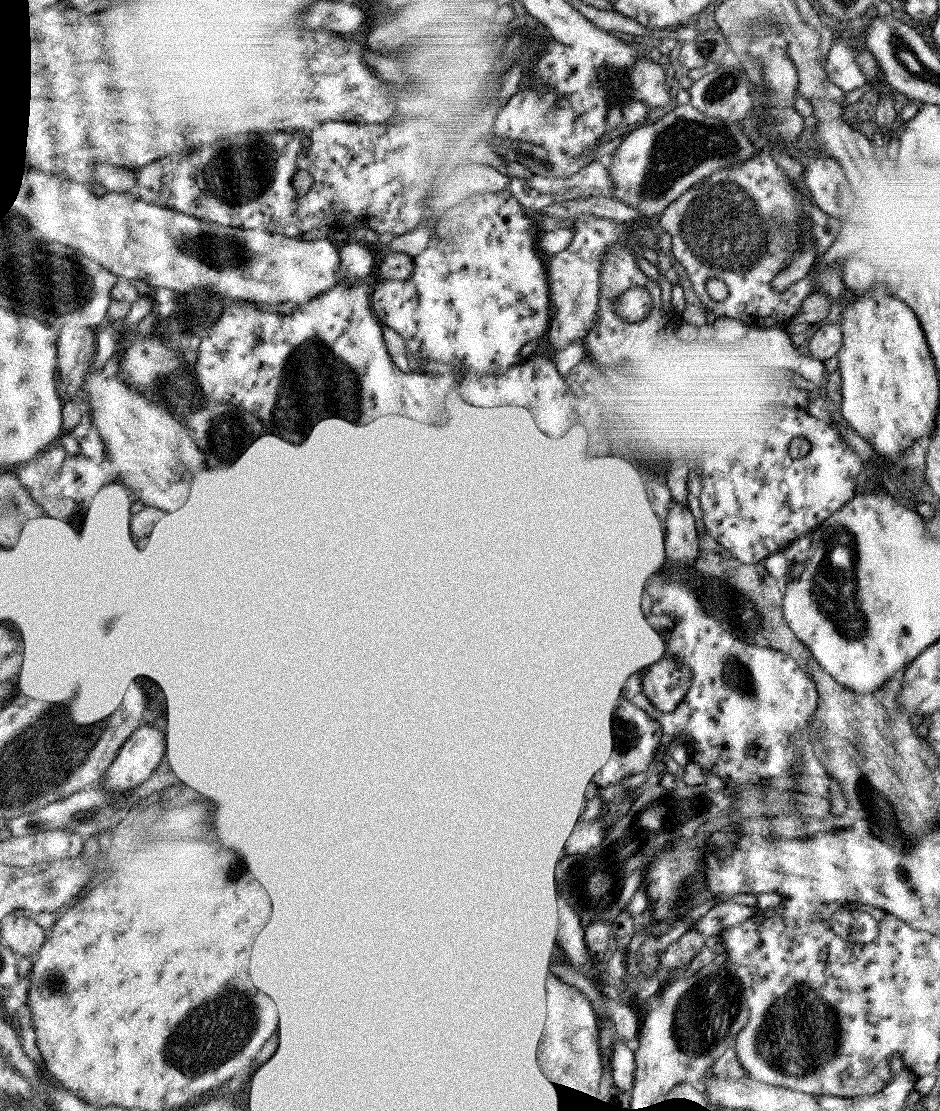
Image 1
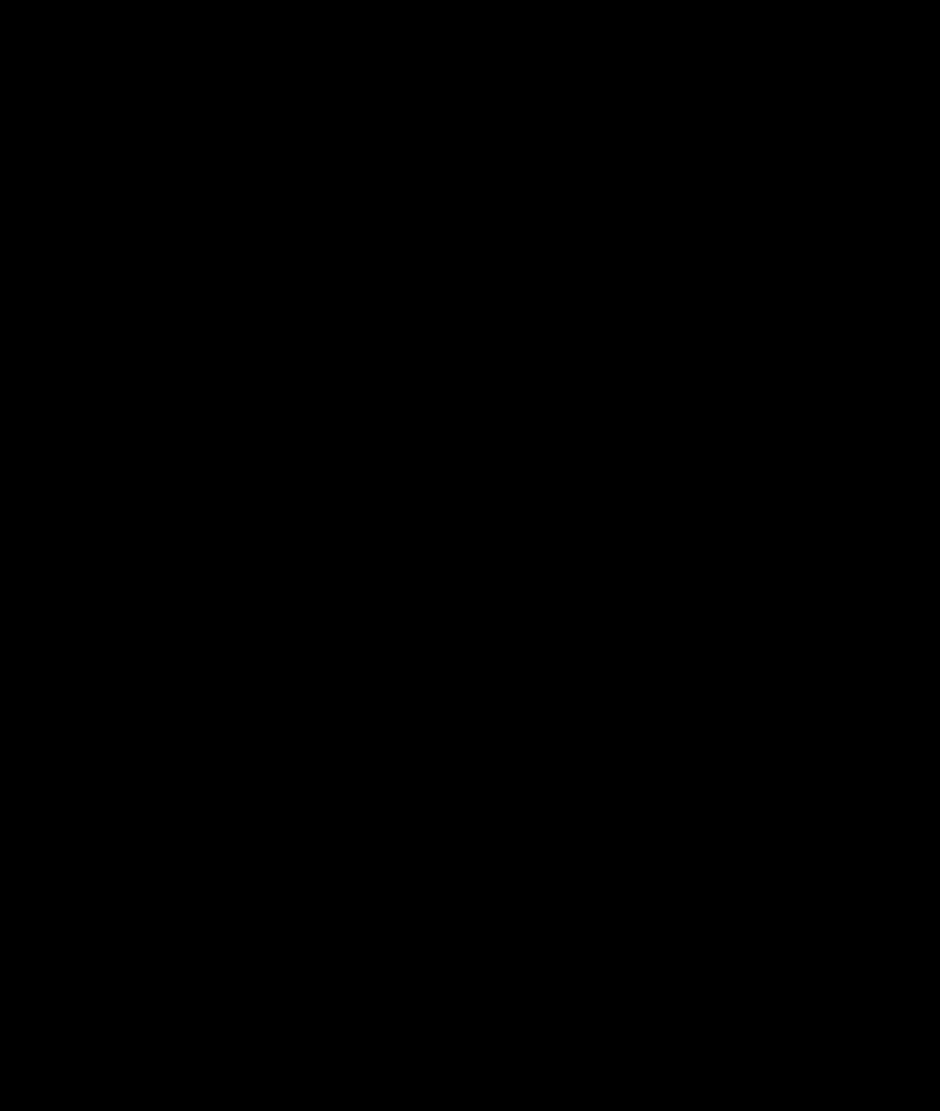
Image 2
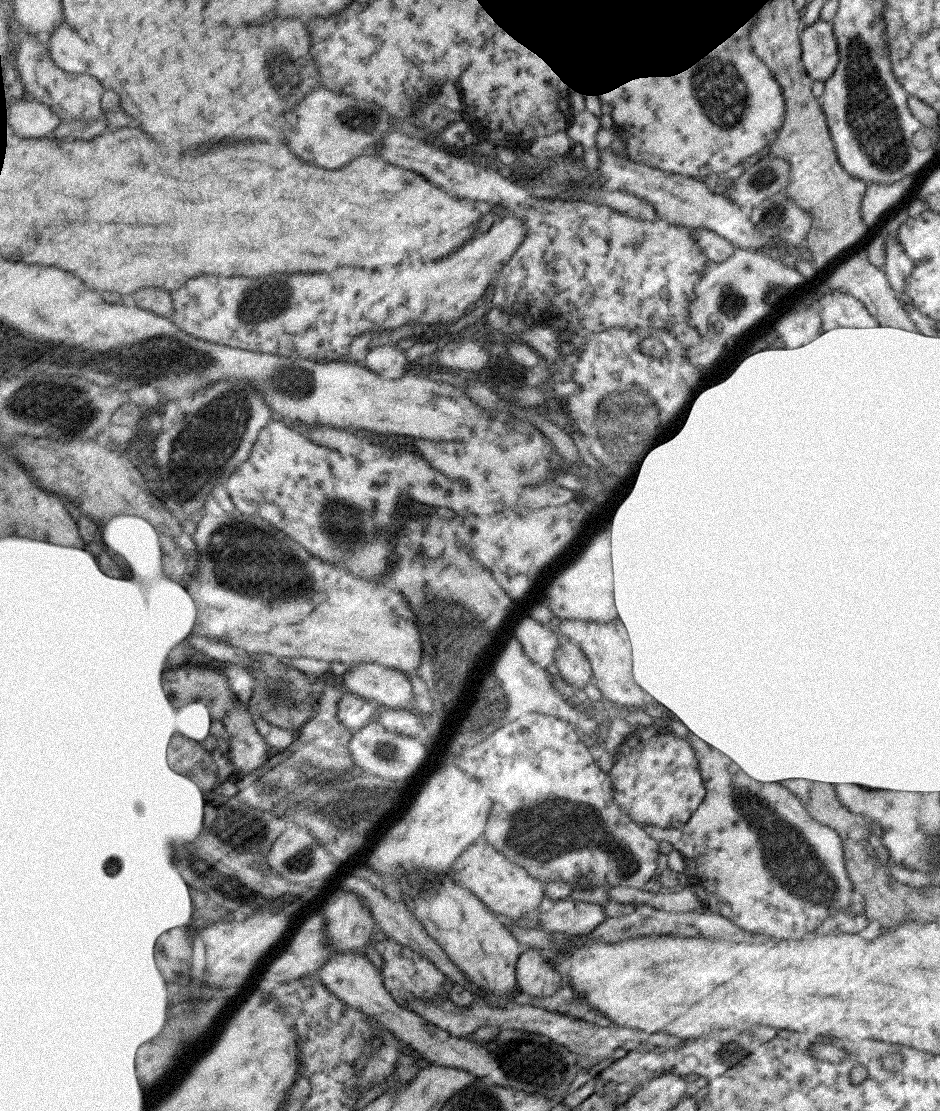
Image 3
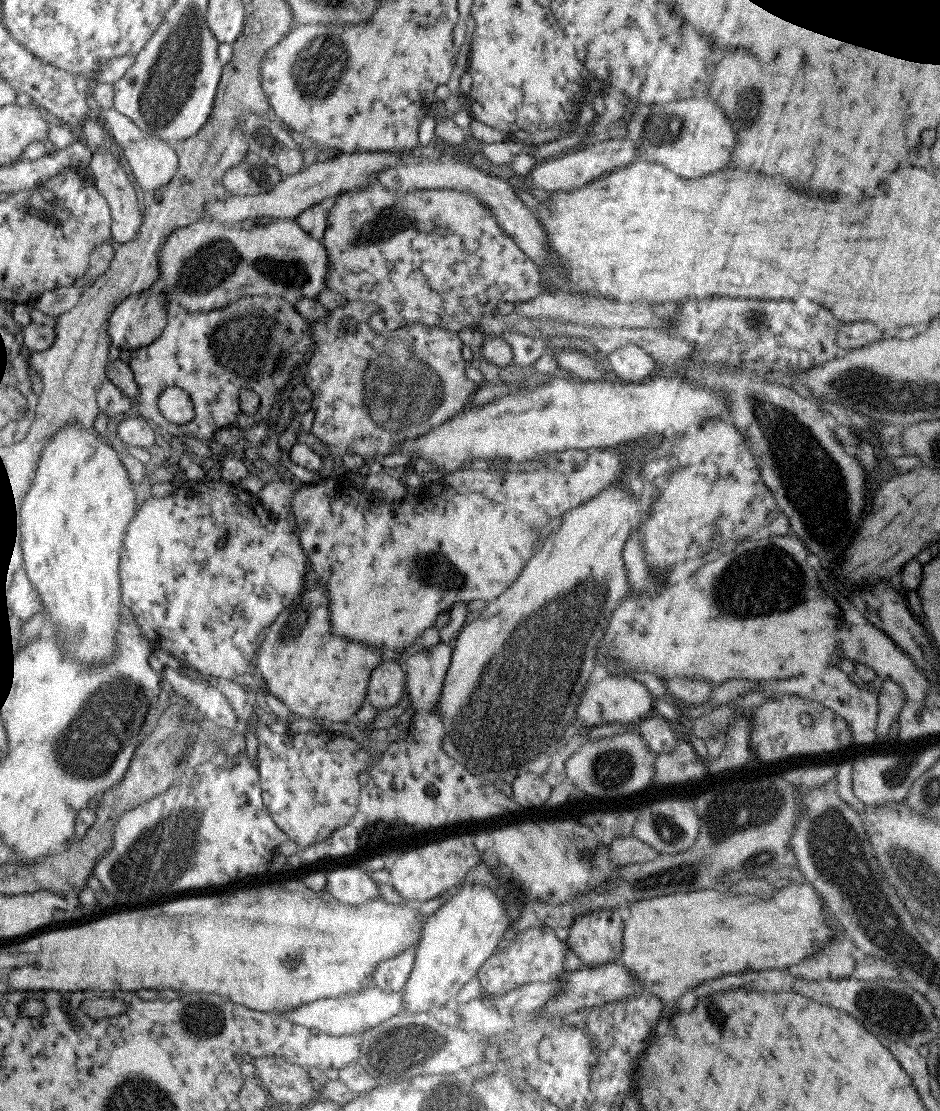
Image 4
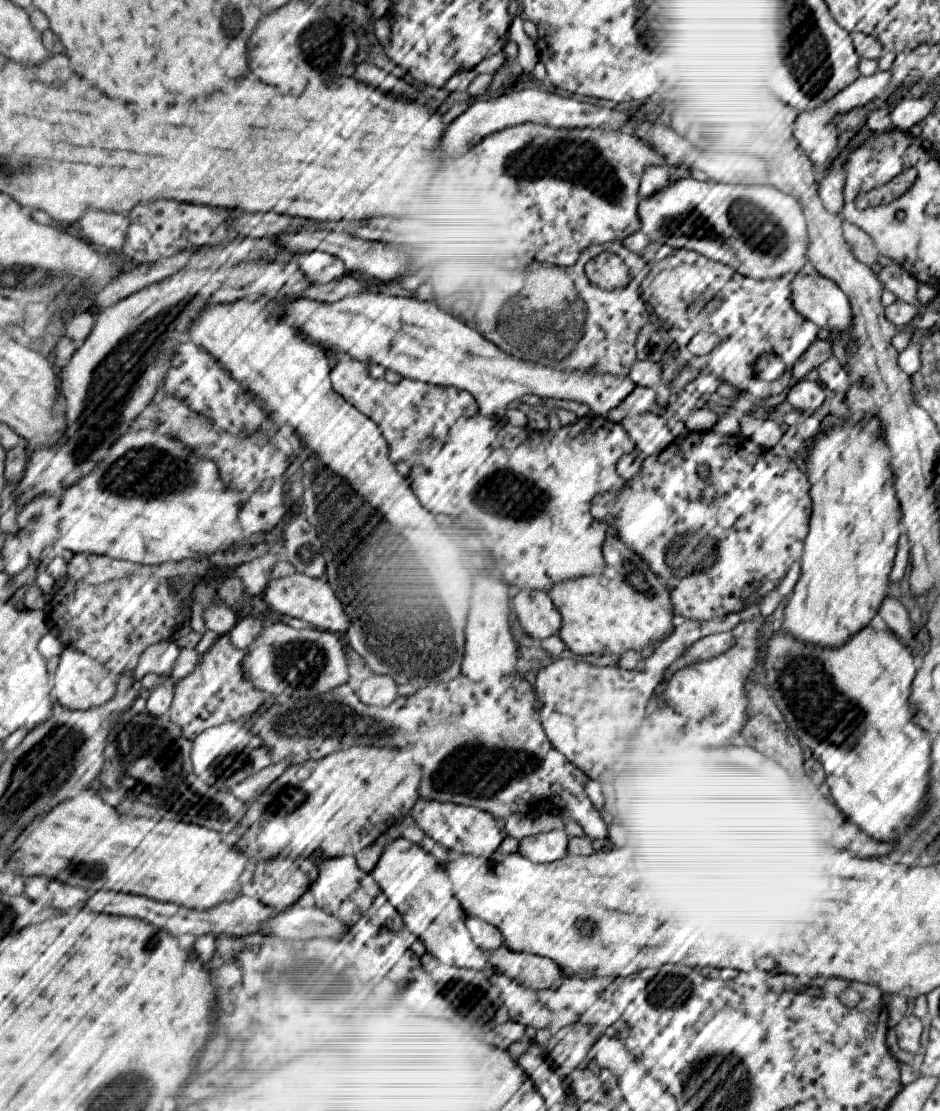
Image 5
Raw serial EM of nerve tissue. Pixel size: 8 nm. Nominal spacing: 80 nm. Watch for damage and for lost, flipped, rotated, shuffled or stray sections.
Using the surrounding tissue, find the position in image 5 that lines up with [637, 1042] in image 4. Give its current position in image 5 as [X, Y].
[233, 969]

